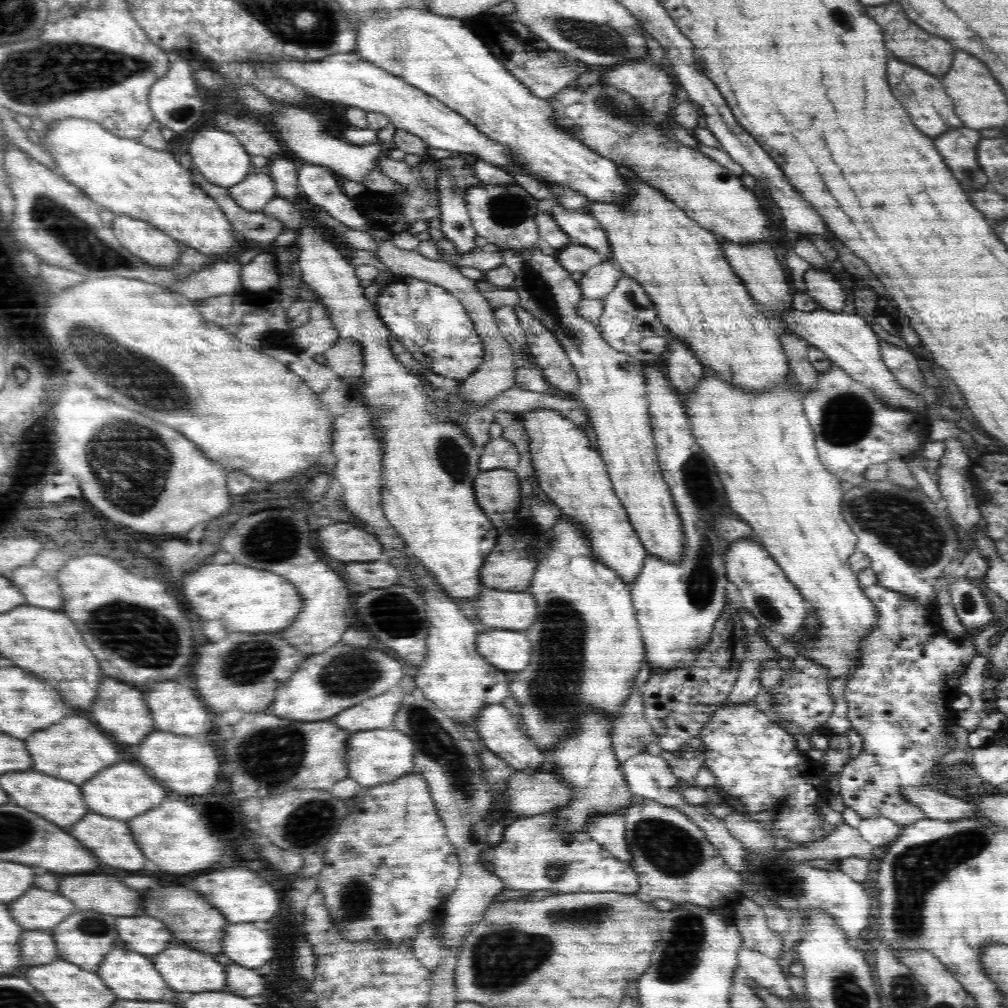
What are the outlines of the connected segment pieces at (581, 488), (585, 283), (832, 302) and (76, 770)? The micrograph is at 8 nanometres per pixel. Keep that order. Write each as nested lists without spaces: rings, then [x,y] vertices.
[[[552,409],[529,410],[521,414],[520,417],[523,419],[523,427],[529,439],[529,449],[532,454],[531,461],[540,490],[546,493],[556,506],[560,507],[561,516],[567,522],[575,524],[581,530],[581,536],[587,540],[589,552],[591,552],[593,558],[616,571],[618,579],[625,586],[632,586],[639,578],[639,572],[644,568],[648,553],[640,542],[640,537],[633,530],[624,505],[613,491],[604,459],[592,445],[585,430]]]
[[[604,260],[587,270],[579,281],[583,299],[604,300],[612,292],[617,280],[624,276],[619,265],[613,260]]]
[[[814,267],[805,272],[803,280],[807,286],[807,294],[815,300],[819,308],[834,313],[843,312],[847,294],[831,273]]]
[[[82,716],[64,718],[46,730],[34,732],[32,736],[28,736],[26,744],[34,760],[34,770],[48,772],[48,776],[60,776],[62,780],[72,780],[74,784],[84,784],[86,780],[94,778],[102,768],[112,766],[120,760],[118,746]]]

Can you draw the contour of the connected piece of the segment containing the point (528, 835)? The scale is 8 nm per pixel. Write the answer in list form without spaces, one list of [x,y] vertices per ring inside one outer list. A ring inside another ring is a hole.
[[[557,811],[522,816],[504,830],[503,841],[497,846],[482,850],[482,863],[491,862],[496,878],[504,882],[506,890],[554,890],[570,892],[619,892],[636,893],[640,879],[628,864],[614,858],[588,832],[561,834],[555,830]],[[568,837],[568,840],[565,838]],[[550,868],[561,868],[556,878],[548,875]]]

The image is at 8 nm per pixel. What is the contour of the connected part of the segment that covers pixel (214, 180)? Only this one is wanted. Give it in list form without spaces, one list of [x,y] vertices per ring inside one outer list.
[[[204,128],[192,138],[189,148],[185,160],[190,160],[187,163],[198,168],[209,183],[228,188],[242,182],[244,176],[250,174],[250,166],[252,166],[250,154],[230,132],[220,128]]]

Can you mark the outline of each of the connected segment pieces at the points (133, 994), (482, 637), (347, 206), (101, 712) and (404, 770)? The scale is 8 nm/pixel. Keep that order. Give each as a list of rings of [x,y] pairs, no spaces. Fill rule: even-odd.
[[[114,948],[98,968],[102,980],[122,1000],[160,1000],[168,984],[156,972],[148,956]]]
[[[487,629],[477,636],[476,648],[500,670],[520,671],[530,664],[532,645],[524,630]]]
[[[301,164],[297,187],[302,196],[315,206],[321,206],[332,218],[352,230],[367,230],[373,222],[356,208],[341,186],[340,180],[318,164]]]
[[[104,678],[104,688],[102,686],[99,688],[100,692],[98,692],[96,700],[92,702],[92,710],[90,710],[92,722],[96,722],[100,728],[104,728],[104,732],[108,732],[108,736],[112,736],[112,740],[116,740],[116,742],[142,743],[144,738],[154,730],[155,720],[152,718],[147,701],[140,694],[140,690],[134,690],[112,678]]]
[[[374,728],[351,733],[347,742],[347,767],[349,778],[362,787],[370,788],[396,781],[414,772],[415,743],[399,729]]]

